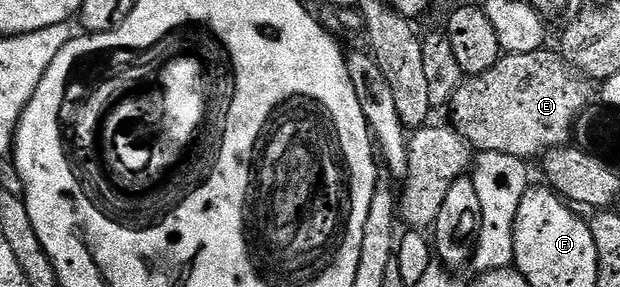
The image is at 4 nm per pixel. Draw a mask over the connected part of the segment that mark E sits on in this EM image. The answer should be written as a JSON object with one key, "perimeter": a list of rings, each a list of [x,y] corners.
{"perimeter":[[[543,48],[525,54],[505,53],[490,70],[462,80],[450,101],[455,131],[479,153],[510,154],[523,160],[541,157],[552,148],[565,147],[573,137],[579,115],[589,105],[591,81],[574,69],[561,51],[555,51]]]}

